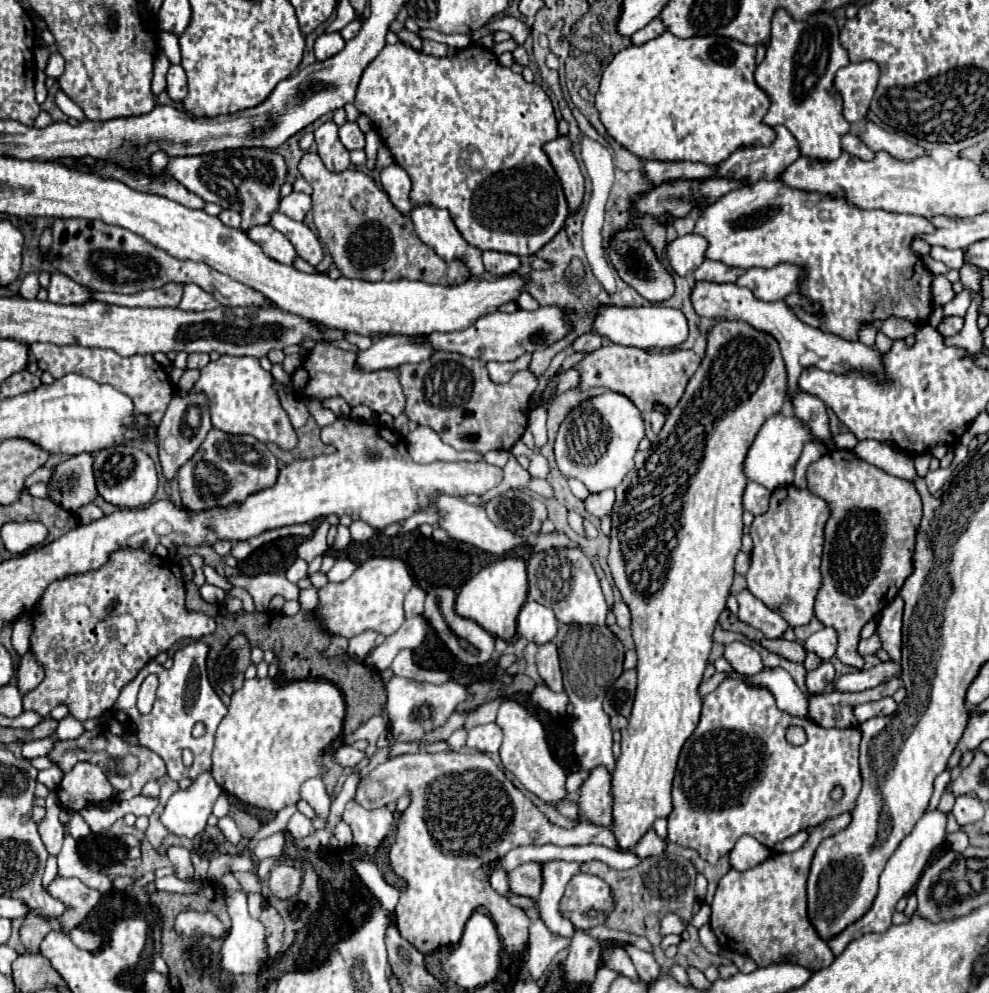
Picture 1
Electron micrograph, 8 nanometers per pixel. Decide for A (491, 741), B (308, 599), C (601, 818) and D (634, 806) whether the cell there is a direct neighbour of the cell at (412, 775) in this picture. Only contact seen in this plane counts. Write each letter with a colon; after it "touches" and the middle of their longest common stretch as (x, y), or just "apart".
A: touches (477, 751)
B: apart
C: touches (596, 823)
D: touches (629, 846)

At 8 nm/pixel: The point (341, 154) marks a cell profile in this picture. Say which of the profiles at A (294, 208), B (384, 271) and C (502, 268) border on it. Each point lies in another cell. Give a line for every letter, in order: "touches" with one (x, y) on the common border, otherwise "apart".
A: apart
B: touches (326, 166)
C: apart

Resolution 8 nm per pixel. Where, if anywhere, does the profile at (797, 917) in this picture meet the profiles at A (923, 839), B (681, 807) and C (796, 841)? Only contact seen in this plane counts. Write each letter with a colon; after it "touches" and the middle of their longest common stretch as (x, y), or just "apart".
A: touches (830, 949)
B: touches (829, 818)
C: touches (797, 848)

